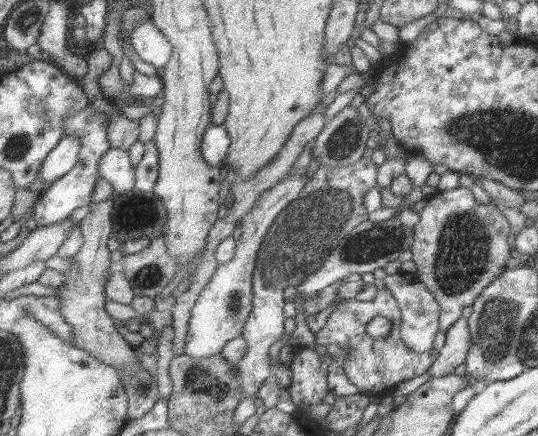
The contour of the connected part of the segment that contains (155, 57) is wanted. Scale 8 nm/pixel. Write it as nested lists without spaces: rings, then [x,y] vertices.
[[[151,19],[136,24],[130,38],[141,60],[163,70],[173,58],[173,43]]]

